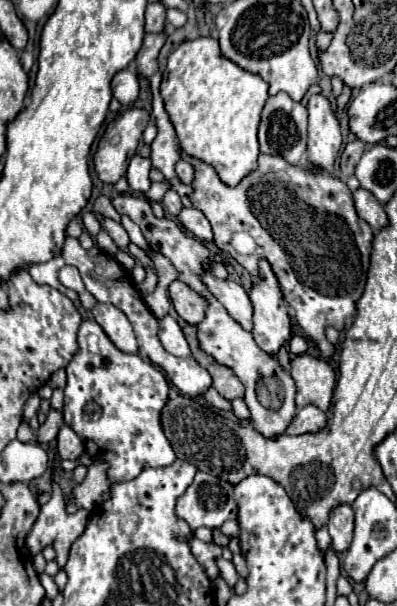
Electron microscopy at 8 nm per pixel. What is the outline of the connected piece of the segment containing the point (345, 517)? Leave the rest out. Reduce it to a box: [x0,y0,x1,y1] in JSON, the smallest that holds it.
[328,504,354,552]

